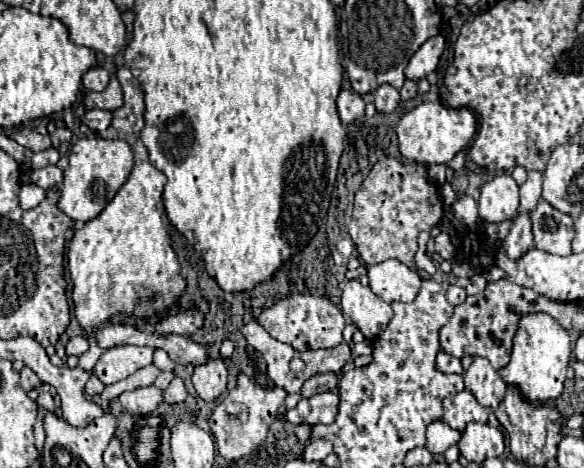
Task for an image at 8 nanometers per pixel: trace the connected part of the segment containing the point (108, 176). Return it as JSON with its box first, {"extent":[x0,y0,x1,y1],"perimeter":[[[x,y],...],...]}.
{"extent":[58,136,134,224],"perimeter":[[[98,136],[78,138],[70,150],[70,166],[64,170],[58,208],[78,224],[94,220],[126,182],[132,166],[134,154],[124,140],[104,140]]]}

